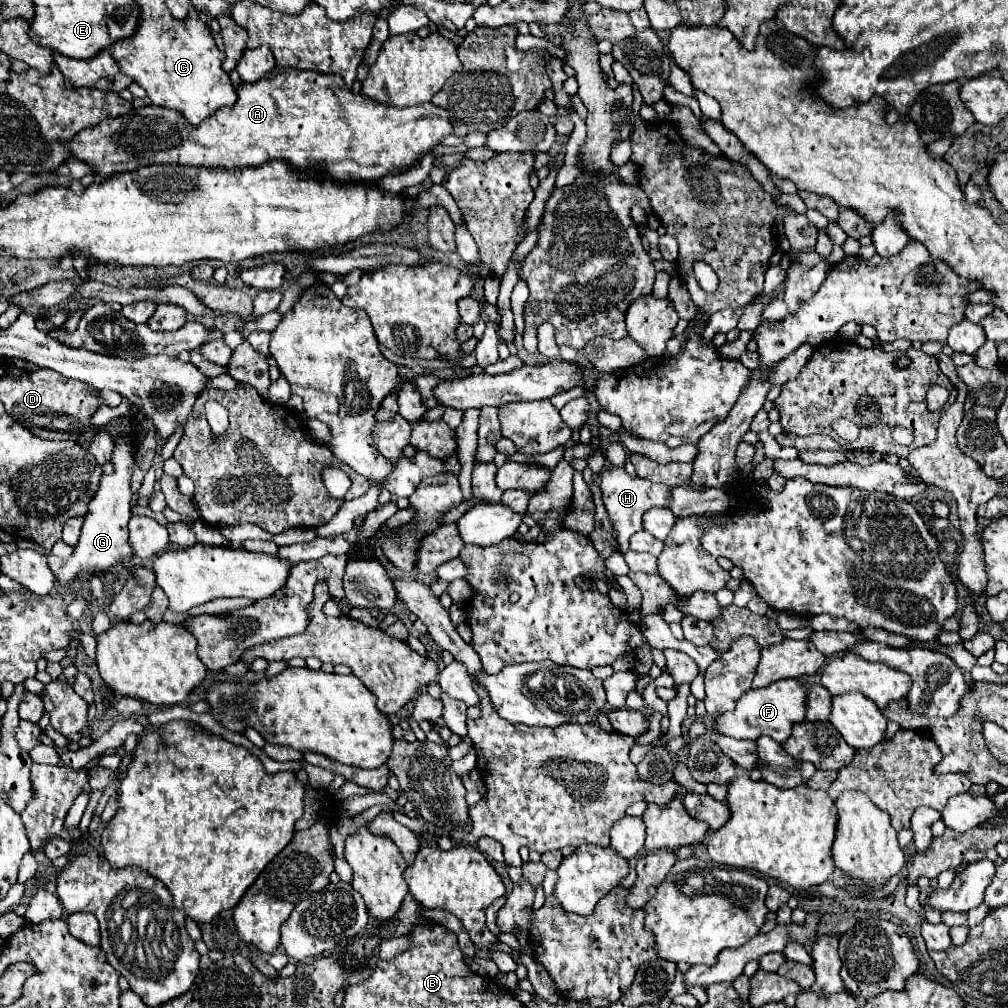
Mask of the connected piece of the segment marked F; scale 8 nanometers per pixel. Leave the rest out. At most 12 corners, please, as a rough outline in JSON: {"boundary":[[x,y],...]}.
{"boundary":[[796,678],[742,694],[720,714],[720,734],[782,744],[806,718]]}

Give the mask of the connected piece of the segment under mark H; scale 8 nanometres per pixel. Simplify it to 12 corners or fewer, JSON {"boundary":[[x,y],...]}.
{"boundary":[[624,468],[600,474],[618,550],[642,530],[642,514],[666,508],[670,488],[630,478]]}

